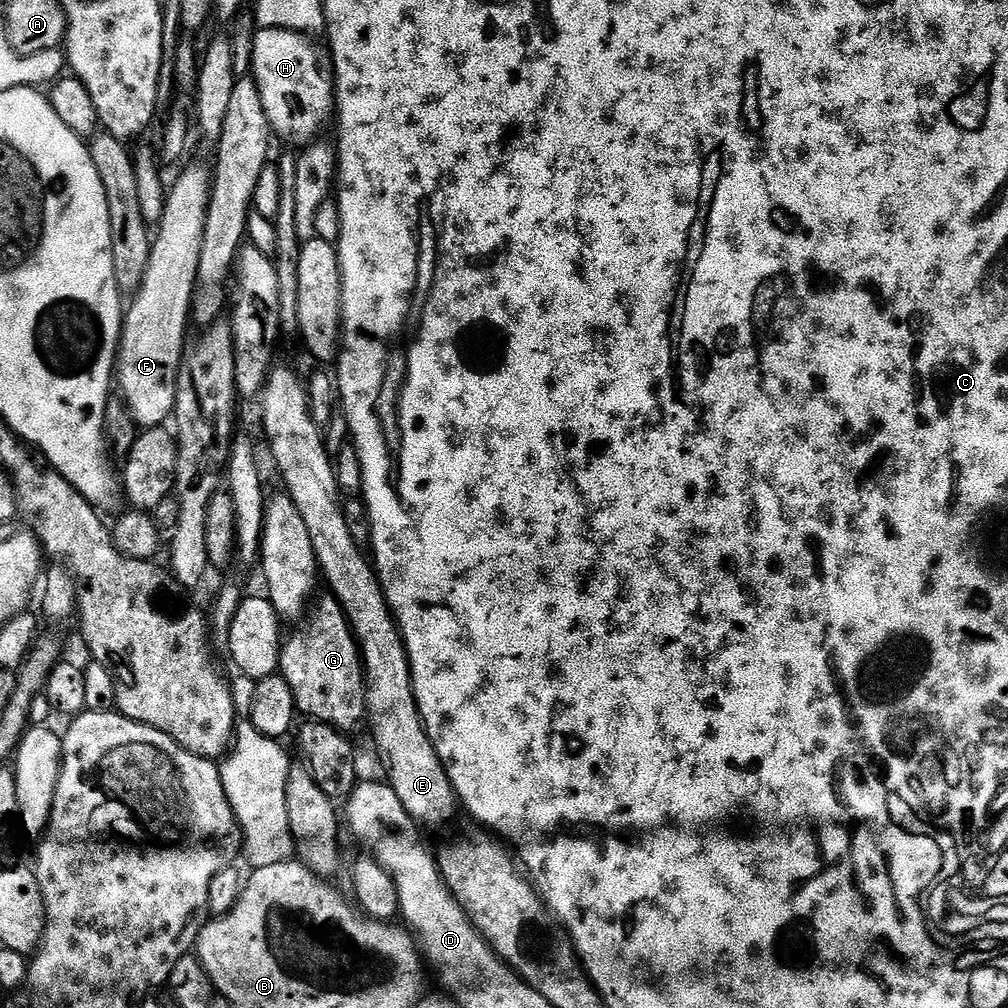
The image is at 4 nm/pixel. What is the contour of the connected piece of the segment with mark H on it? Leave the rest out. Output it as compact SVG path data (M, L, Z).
M260 28L258 34L260 36L256 36L252 40L252 44L256 48L260 48L260 52L256 52L252 56L252 69L250 69L251 75L255 77L257 82L257 87L260 90L262 106L265 107L265 113L268 116L268 124L271 128L271 131L275 133L278 137L285 136L288 140L306 140L305 142L311 141L316 131L319 130L320 127L323 126L324 123L329 123L330 117L334 112L334 100L333 100L333 92L334 92L334 69L330 63L330 56L327 51L323 47L319 48L318 45L315 44L312 40L307 40L309 37L305 35L303 32L295 32L286 28Z

